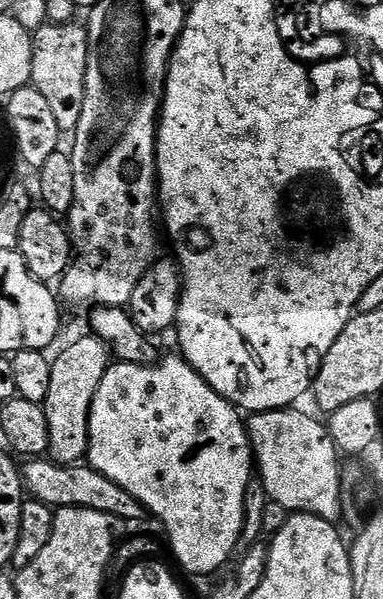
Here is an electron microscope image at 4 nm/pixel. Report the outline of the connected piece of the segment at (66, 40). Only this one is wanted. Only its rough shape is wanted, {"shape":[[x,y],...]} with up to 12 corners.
{"shape":[[86,25],[33,32],[34,86],[60,131],[85,109]]}

